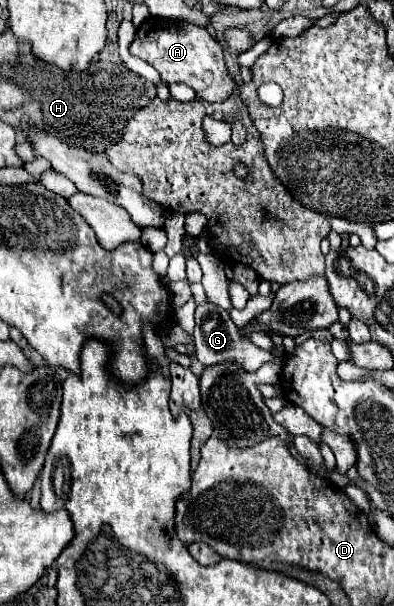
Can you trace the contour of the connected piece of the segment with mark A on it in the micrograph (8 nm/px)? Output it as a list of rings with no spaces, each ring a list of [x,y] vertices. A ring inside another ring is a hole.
[[[149,17],[137,29],[129,53],[153,65],[165,83],[185,83],[197,93],[199,99],[209,103],[225,101],[235,87],[225,69],[223,49],[219,41],[213,39],[205,27],[187,21],[167,21],[167,19]]]

